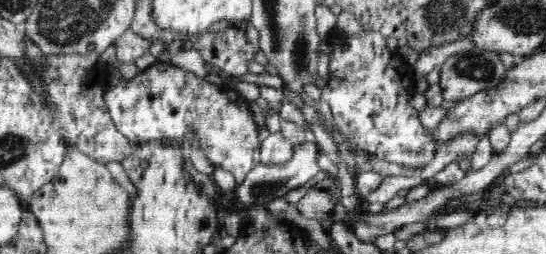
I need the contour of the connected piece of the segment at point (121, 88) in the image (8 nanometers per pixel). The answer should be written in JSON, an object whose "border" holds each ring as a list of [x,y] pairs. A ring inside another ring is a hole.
{"border":[[[156,61],[148,69],[144,69],[136,75],[134,79],[122,80],[116,87],[108,89],[104,94],[114,126],[134,145],[140,142],[176,138],[178,142],[182,142],[182,151],[188,151],[190,145],[184,138],[184,134],[193,133],[200,142],[202,152],[212,165],[214,167],[219,165],[226,172],[232,173],[237,184],[242,184],[247,179],[248,173],[257,164],[260,164],[259,128],[250,111],[250,101],[241,97],[236,89],[230,90],[210,84],[208,81],[198,78],[194,73],[182,70],[172,63]]]}

